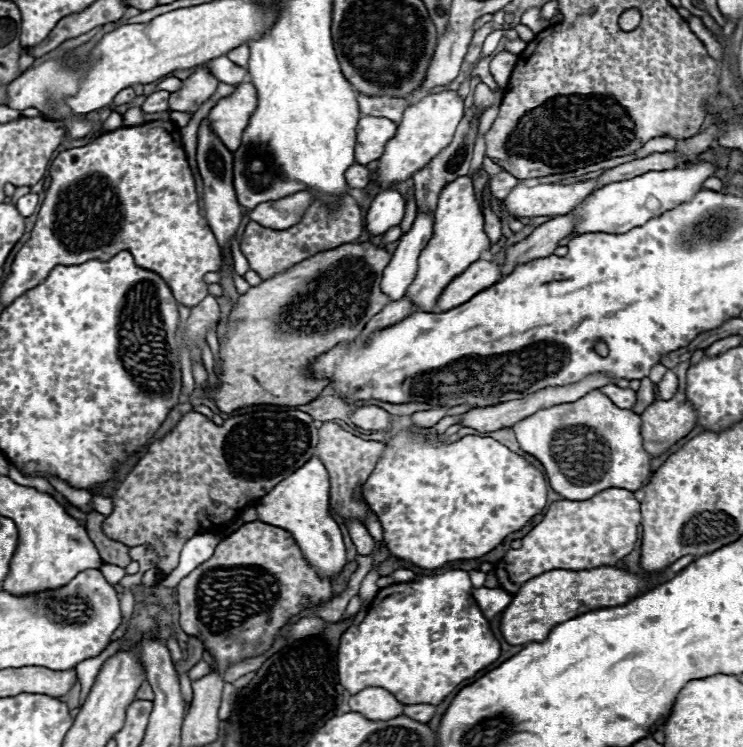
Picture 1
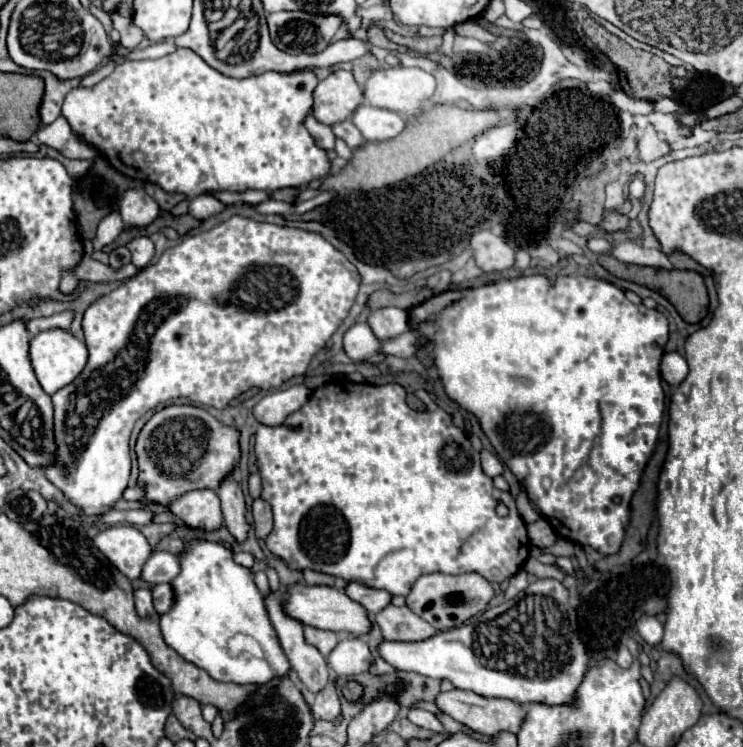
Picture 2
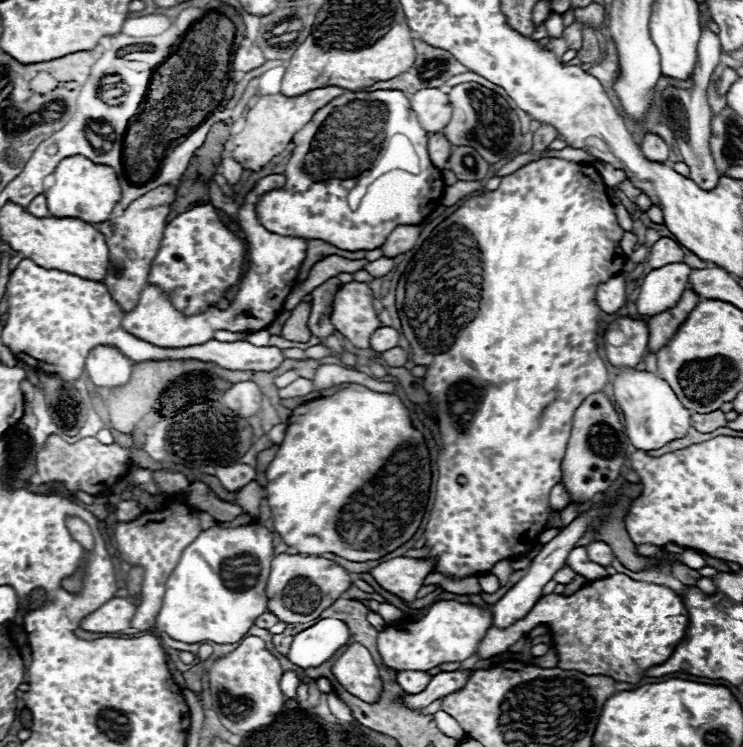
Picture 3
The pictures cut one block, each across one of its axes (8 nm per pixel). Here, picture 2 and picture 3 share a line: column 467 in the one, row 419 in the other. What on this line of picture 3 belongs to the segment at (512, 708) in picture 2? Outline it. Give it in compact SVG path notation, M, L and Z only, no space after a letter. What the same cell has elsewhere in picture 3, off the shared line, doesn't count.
M714 410L714 412L708 412L708 414L698 414L698 412L694 412L690 424L692 424L698 432L706 434L706 432L712 432L712 430L716 430L716 428L726 426L726 418L724 418L724 412L720 412L720 410Z

